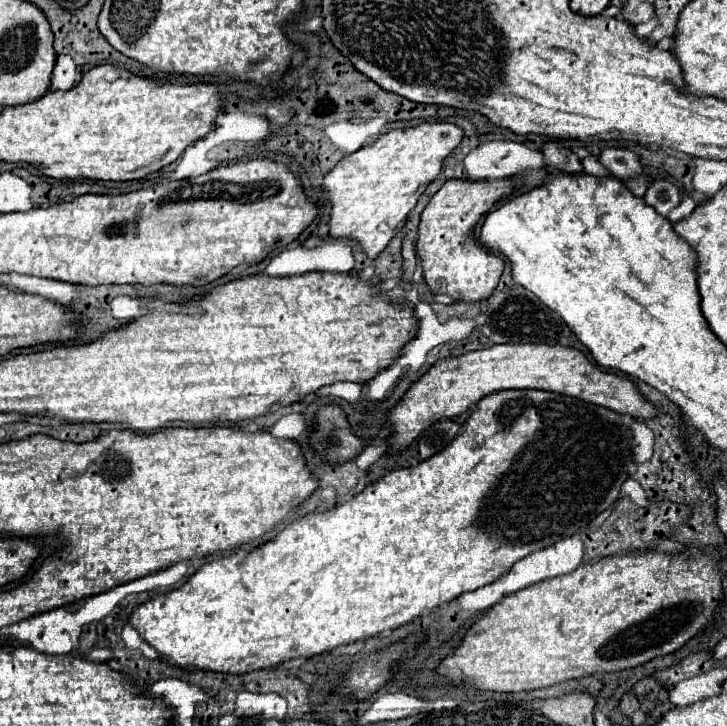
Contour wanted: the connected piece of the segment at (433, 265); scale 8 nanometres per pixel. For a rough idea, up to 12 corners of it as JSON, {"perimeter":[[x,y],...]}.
{"perimeter":[[450,179],[420,217],[416,255],[432,293],[492,295],[504,259],[474,227],[512,191]]}

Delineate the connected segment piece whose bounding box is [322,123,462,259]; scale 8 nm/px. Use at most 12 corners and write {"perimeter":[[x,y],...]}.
{"perimeter":[[454,123],[388,131],[324,175],[328,235],[368,259],[396,235]]}

